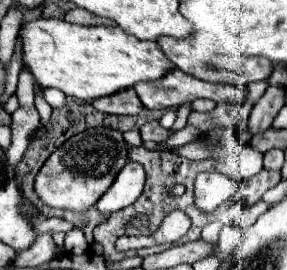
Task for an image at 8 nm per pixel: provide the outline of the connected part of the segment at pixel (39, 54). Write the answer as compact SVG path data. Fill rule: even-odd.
M40 18L32 22L24 22L20 28L22 40L22 66L28 70L40 88L58 88L66 96L74 96L78 100L94 100L100 96L110 96L122 88L132 88L136 82L158 80L168 70L172 70L172 62L162 56L156 42L138 40L128 36L118 26L78 26L60 18Z

